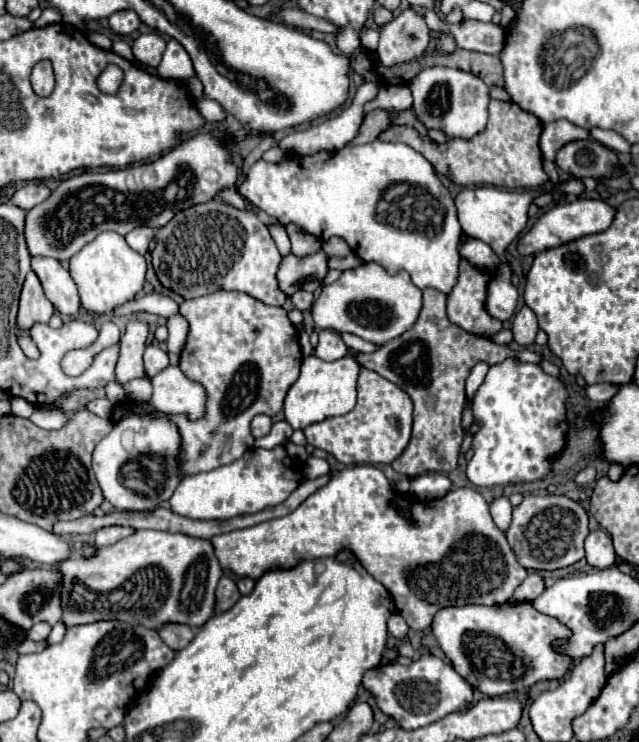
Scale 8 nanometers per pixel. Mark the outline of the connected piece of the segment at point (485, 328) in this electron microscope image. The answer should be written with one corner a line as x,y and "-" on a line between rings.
463,259
459,263
459,279
447,295
449,321
481,337
493,337
503,327
503,323
499,319
493,319
483,307
489,279
491,273
479,271

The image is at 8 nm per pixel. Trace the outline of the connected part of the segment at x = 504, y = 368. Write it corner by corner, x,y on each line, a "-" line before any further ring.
505,359
503,363
491,365
485,381
475,391
471,401
473,421
479,429
473,433
473,457
467,463
467,477
477,487
493,485
521,485
543,479
551,473
553,459
563,453
569,439
567,419
567,389
565,383
547,375
537,363
521,363
517,359

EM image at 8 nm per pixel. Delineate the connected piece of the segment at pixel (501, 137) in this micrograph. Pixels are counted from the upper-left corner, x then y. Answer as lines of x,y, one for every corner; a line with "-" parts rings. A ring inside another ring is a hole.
491,99
489,103
489,123
483,133
475,135
473,139
451,139
443,145
437,145
429,137
421,137
411,127
393,125
381,133
379,139
383,141
401,141
415,151
419,151
437,173
443,173
453,183
469,187
469,185
493,185
493,187
507,187
507,189
533,189
545,185
549,179
541,167
541,149
539,149
539,135
543,123
523,111
519,105
511,101
497,101

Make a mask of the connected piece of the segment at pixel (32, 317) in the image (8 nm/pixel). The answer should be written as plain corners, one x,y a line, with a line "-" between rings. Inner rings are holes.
33,271
27,273
21,297
19,297
19,313
17,313
17,325
19,329
31,329
35,323
49,323
55,307
45,297
43,287

